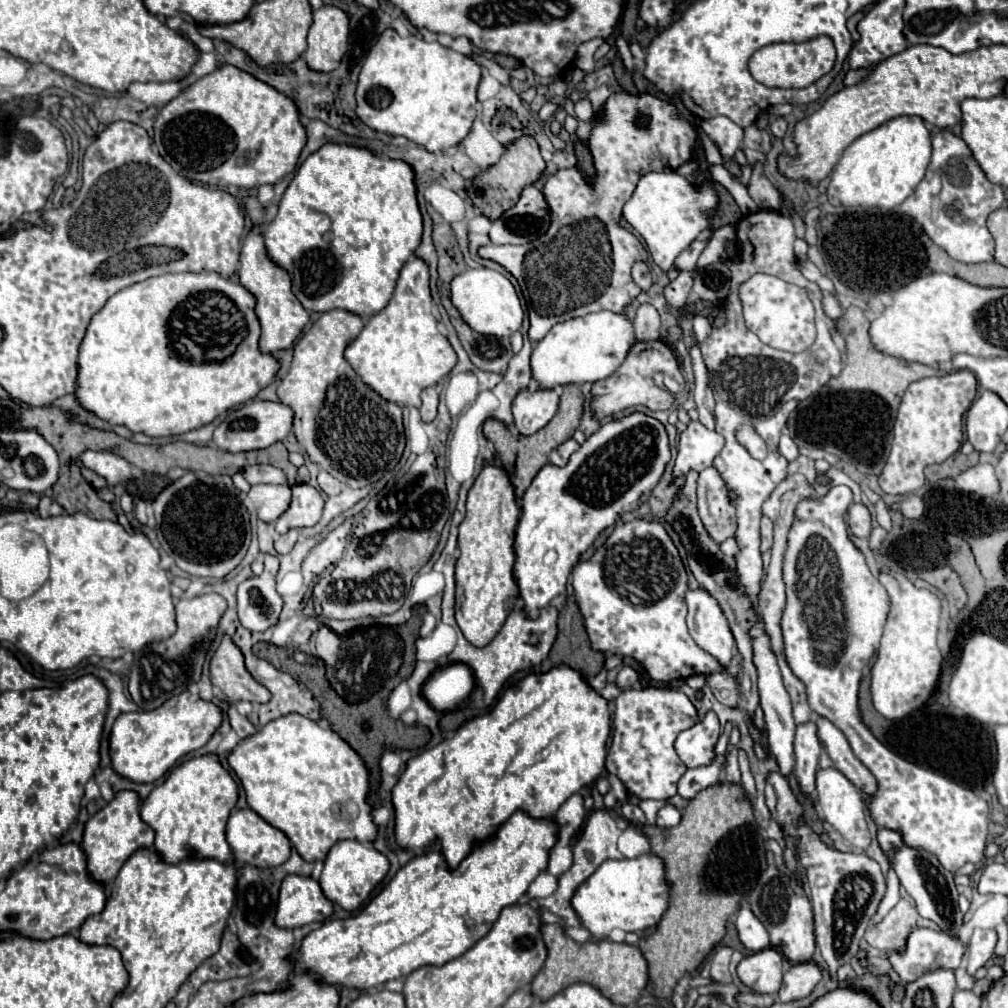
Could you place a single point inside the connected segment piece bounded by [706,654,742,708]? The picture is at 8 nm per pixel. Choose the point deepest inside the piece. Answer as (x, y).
(724, 685)

